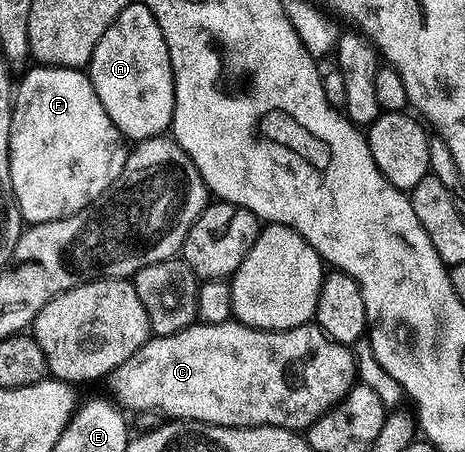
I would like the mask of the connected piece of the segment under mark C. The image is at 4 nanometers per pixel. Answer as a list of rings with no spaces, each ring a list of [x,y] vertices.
[[[229,321],[226,323],[202,323],[195,322],[191,327],[182,329],[178,333],[173,335],[158,335],[149,338],[148,342],[136,352],[135,355],[129,357],[128,362],[123,363],[120,367],[116,368],[110,376],[110,382],[112,382],[112,387],[116,390],[116,396],[114,396],[115,402],[119,404],[121,408],[127,409],[129,412],[135,413],[138,411],[145,411],[146,409],[158,409],[159,411],[165,411],[173,420],[176,421],[191,421],[193,423],[213,423],[219,427],[284,427],[287,431],[294,431],[297,433],[303,432],[309,427],[314,421],[318,421],[318,417],[322,417],[329,409],[335,405],[335,403],[340,402],[343,399],[344,394],[349,391],[350,388],[357,382],[357,370],[356,370],[356,359],[353,352],[349,350],[345,344],[334,342],[329,335],[323,331],[321,327],[313,325],[311,322],[303,323],[301,327],[295,327],[289,331],[260,331],[257,327],[248,327],[246,324],[239,321]]]

